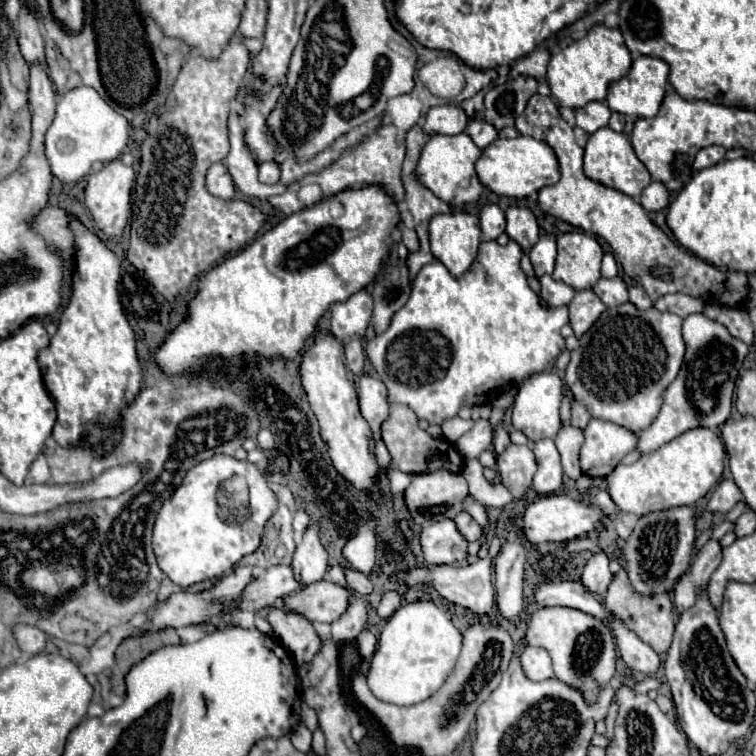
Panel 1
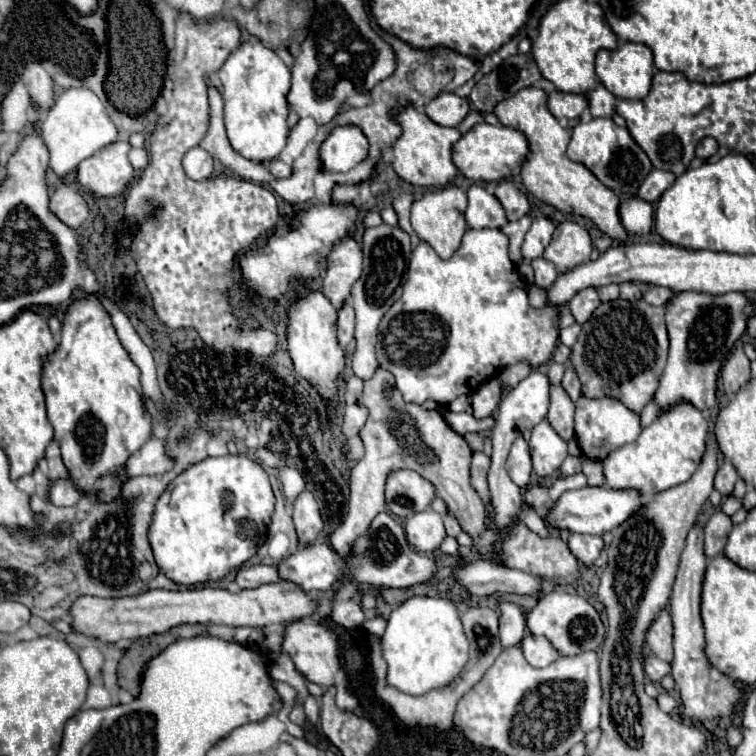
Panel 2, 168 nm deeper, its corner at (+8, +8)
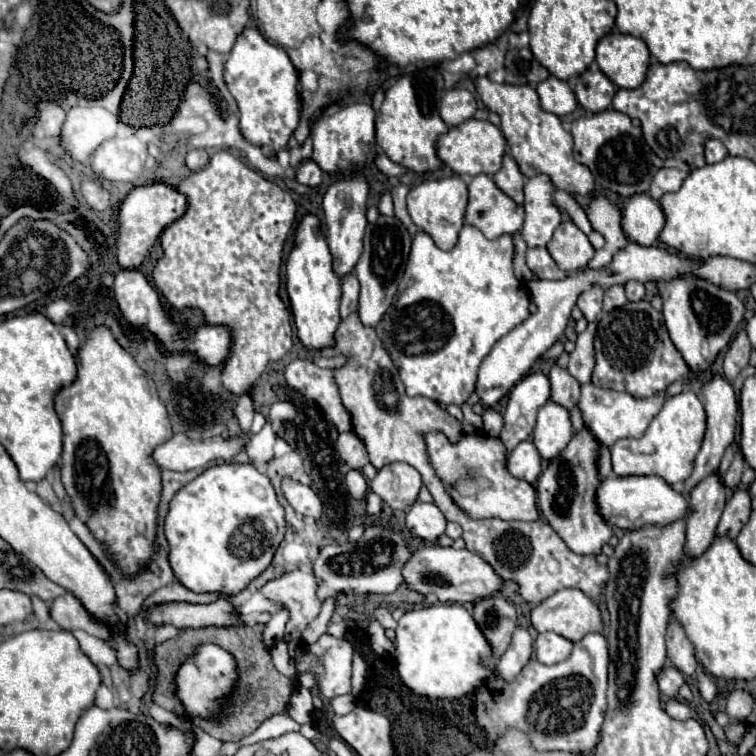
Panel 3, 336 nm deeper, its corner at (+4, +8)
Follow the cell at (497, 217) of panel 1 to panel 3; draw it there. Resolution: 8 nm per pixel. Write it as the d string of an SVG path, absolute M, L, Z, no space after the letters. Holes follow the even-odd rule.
M476 175L468 183L468 209L466 223L478 227L488 239L496 239L504 233L522 229L524 209L504 195L492 177Z

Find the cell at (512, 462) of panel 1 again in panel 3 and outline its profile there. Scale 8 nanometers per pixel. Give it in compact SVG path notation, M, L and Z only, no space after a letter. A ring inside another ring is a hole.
M522 441L516 445L516 449L508 457L508 471L516 479L524 479L528 483L536 483L540 471L542 471L542 459L530 441Z

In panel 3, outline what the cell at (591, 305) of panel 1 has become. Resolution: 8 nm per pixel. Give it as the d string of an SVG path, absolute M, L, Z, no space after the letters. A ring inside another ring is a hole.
M596 285L578 297L578 309L584 313L586 321L594 321L602 311L602 295L604 295L604 289Z

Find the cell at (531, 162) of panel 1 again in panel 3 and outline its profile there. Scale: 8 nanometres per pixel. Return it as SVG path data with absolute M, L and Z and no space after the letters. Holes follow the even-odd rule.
M468 119L462 125L452 127L446 135L438 139L438 155L454 173L458 175L496 175L502 169L502 159L506 155L506 137L500 127L492 125L490 121Z

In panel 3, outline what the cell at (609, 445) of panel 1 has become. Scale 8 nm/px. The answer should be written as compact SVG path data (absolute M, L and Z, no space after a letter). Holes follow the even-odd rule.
M592 383L582 385L582 397L580 397L580 411L584 425L594 433L594 437L606 445L612 447L618 439L638 439L644 435L646 427L650 425L652 417L662 409L664 403L664 393L658 393L650 399L636 399L628 393L618 393L612 389L600 389L594 387Z

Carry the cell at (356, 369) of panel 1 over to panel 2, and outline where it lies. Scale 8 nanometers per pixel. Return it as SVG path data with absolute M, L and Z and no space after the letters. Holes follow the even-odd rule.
M344 301L344 305L338 309L338 341L342 347L346 347L350 339L354 339L354 321L354 309L350 301Z

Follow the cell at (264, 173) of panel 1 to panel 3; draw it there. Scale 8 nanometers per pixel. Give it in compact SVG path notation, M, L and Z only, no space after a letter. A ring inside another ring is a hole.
M314 161L302 163L296 169L296 181L304 183L304 185L310 185L310 187L318 187L320 181L322 181L322 169Z

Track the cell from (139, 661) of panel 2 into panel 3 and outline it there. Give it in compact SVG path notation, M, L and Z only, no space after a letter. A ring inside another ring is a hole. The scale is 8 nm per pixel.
M254 625L254 627L202 627L202 629L182 629L176 637L168 639L166 645L158 643L154 647L154 665L158 667L158 677L156 677L156 687L152 693L152 701L158 703L160 707L164 707L166 711L172 711L176 715L182 715L182 705L178 703L176 695L174 695L174 673L178 669L178 665L184 661L184 657L188 657L192 653L194 645L200 643L216 643L220 647L224 647L226 651L230 651L236 661L238 661L238 685L234 689L232 695L232 709L226 711L222 715L222 719L218 721L204 721L204 719L192 719L194 727L204 729L206 733L214 735L216 739L222 741L240 741L242 737L250 735L252 731L256 731L260 727L260 723L276 713L282 713L288 707L288 701L296 689L296 685L282 677L274 665L272 665L272 657L270 657L270 649L262 643L262 629L264 625ZM166 647L166 649L164 649ZM164 653L166 653L166 665L164 665ZM266 715L266 717L264 717Z

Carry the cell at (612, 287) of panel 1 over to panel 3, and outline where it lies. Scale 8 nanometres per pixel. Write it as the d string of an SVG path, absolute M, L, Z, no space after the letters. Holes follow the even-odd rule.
M614 285L614 287L606 289L606 293L604 293L604 311L612 311L612 309L622 307L626 303L628 303L628 299L624 295L624 287L622 285Z

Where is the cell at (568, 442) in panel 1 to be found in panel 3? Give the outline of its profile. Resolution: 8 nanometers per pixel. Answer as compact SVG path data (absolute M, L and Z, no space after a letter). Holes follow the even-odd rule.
M558 365L552 367L550 371L550 383L552 383L552 401L558 403L560 407L566 407L568 411L572 411L578 405L580 399L580 385L578 381L566 371L560 369Z

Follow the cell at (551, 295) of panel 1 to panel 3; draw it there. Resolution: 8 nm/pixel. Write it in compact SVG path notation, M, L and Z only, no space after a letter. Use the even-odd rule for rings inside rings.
M544 247L528 249L526 251L526 263L538 279L554 281L554 279L564 279L566 277L566 273L554 263L554 259L550 259L550 253Z

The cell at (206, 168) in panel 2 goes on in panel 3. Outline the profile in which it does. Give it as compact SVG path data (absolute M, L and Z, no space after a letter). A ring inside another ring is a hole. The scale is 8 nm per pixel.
M190 149L186 155L186 167L190 171L198 171L202 167L206 167L210 161L210 155L206 149Z

